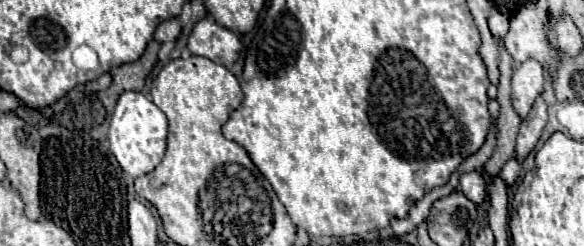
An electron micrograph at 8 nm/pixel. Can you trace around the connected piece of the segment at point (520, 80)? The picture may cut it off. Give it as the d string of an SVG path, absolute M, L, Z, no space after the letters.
M526 60L514 68L512 104L522 118L526 118L536 98L544 92L544 82L544 70L538 60Z

